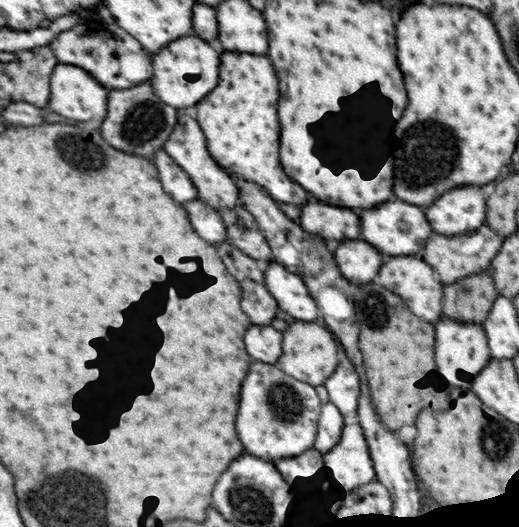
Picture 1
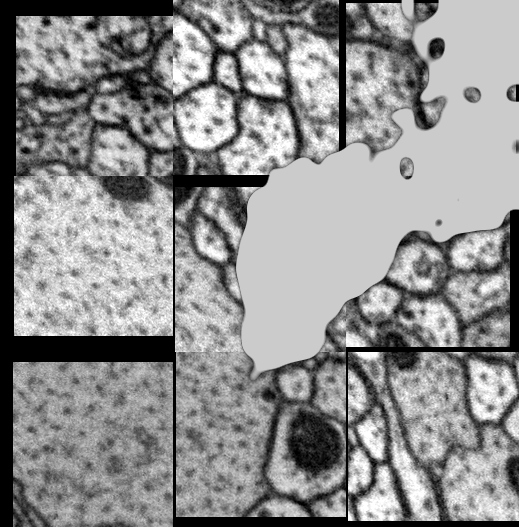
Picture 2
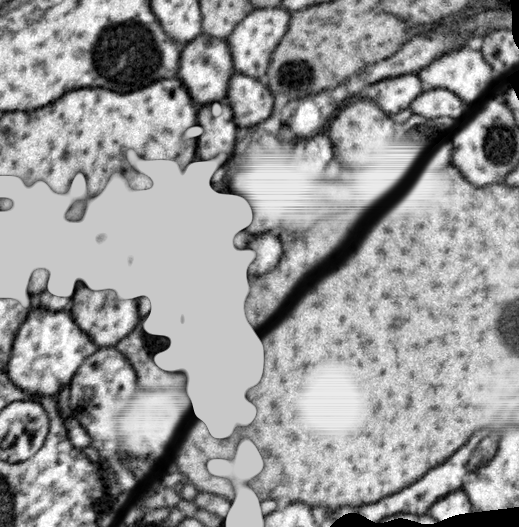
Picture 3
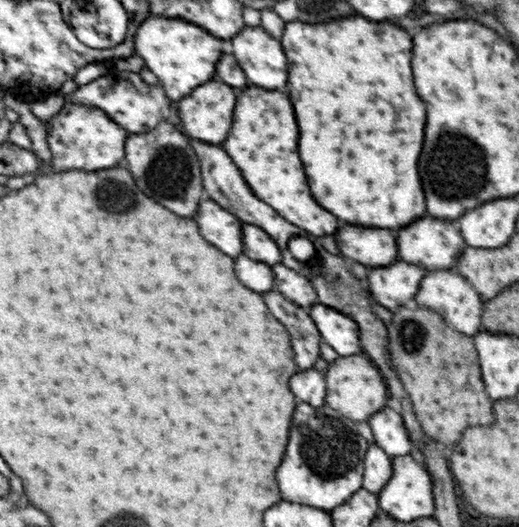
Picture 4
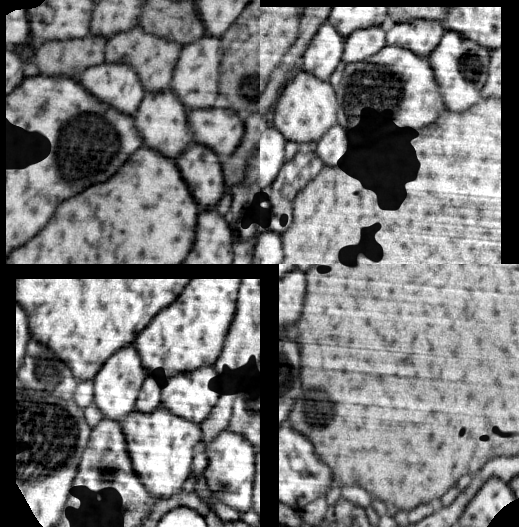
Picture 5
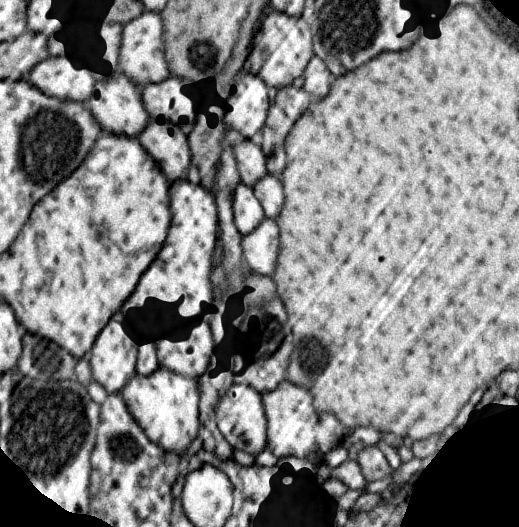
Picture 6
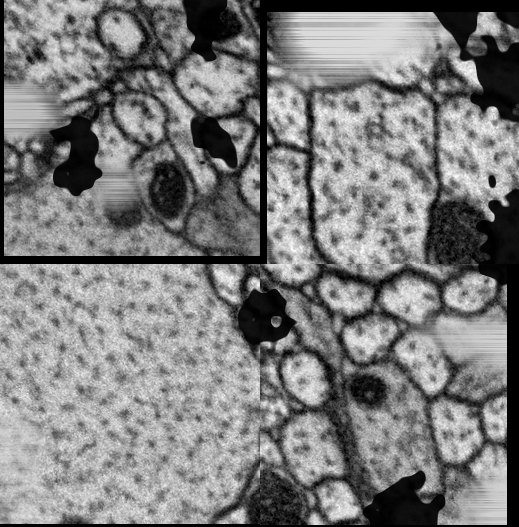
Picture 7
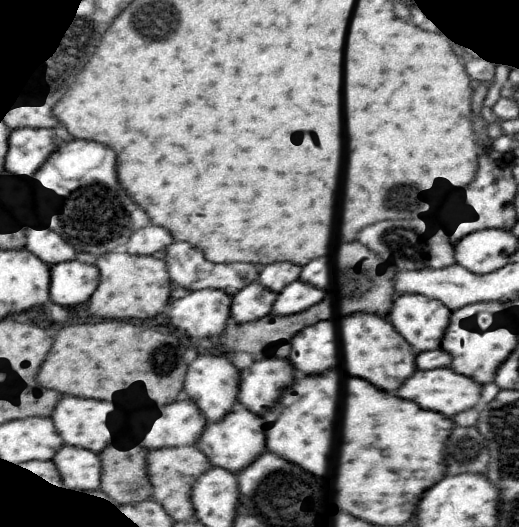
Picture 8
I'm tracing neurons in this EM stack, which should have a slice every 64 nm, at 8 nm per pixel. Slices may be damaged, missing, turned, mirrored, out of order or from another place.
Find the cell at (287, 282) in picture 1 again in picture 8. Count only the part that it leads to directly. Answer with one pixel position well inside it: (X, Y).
(202, 313)

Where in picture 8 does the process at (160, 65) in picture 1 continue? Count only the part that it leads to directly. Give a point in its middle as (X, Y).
(422, 321)

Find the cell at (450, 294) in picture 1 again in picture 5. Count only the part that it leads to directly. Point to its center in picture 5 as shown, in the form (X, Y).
(177, 20)

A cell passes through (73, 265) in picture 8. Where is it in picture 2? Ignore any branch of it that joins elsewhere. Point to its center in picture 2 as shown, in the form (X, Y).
(372, 434)

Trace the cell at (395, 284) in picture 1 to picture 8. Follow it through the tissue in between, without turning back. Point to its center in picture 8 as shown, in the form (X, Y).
(176, 425)

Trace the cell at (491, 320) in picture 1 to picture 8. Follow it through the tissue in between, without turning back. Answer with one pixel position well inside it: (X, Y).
(80, 470)

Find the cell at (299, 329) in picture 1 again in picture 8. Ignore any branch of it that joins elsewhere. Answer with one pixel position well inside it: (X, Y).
(129, 287)

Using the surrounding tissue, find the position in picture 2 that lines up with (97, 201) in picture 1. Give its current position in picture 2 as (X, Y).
(136, 232)

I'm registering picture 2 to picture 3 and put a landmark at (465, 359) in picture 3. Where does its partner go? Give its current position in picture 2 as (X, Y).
(93, 486)

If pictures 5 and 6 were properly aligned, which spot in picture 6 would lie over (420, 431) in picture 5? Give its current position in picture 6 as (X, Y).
(421, 360)

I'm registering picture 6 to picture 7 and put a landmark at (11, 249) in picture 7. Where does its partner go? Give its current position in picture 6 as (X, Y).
(423, 387)

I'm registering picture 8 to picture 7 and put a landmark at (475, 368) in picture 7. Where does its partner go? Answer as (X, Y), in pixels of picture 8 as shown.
(134, 463)

